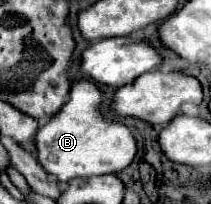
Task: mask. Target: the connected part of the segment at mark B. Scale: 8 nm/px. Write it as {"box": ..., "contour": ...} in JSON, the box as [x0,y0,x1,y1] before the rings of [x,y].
{"box":[36,80,138,182],"contour":[[[76,80],[72,84],[70,100],[62,110],[44,124],[36,134],[38,162],[46,172],[54,174],[58,182],[68,182],[78,176],[96,176],[96,174],[116,174],[128,168],[138,152],[136,138],[128,126],[124,126],[114,116],[108,116],[100,110],[104,100],[104,90],[92,80]]]}

